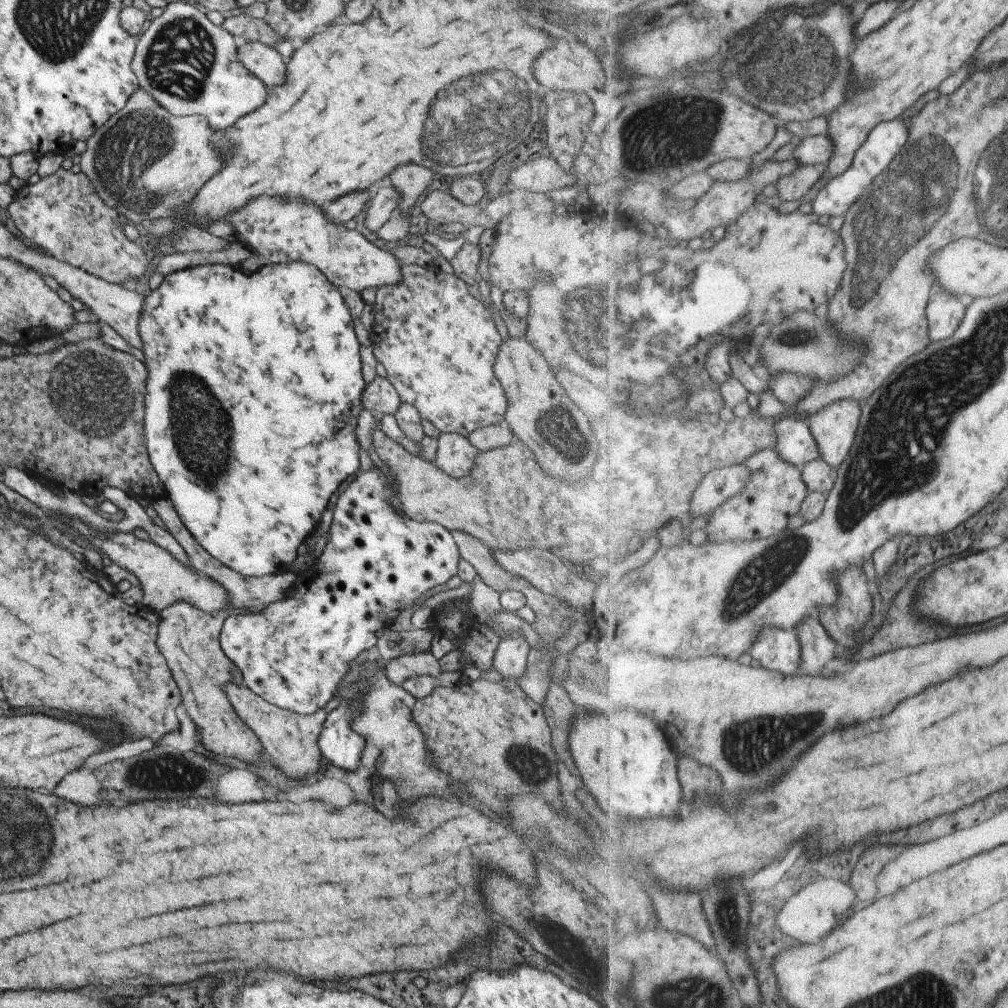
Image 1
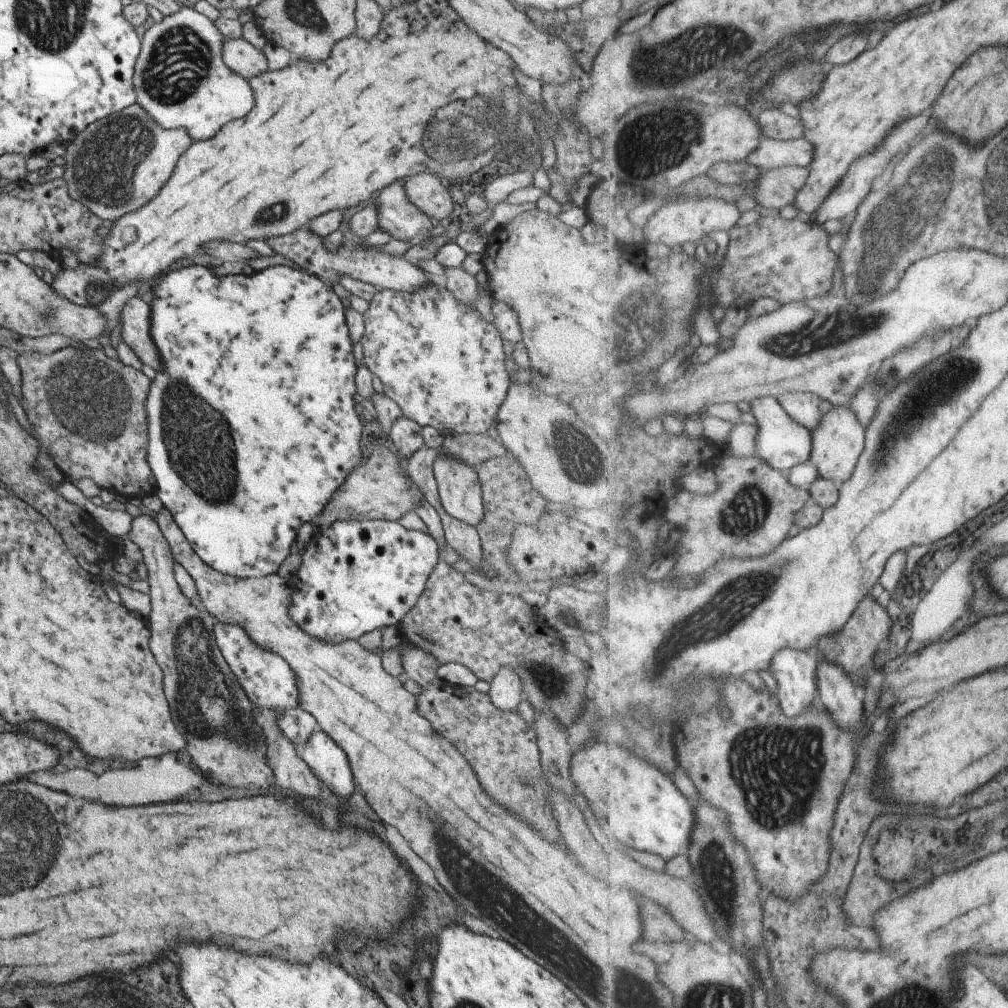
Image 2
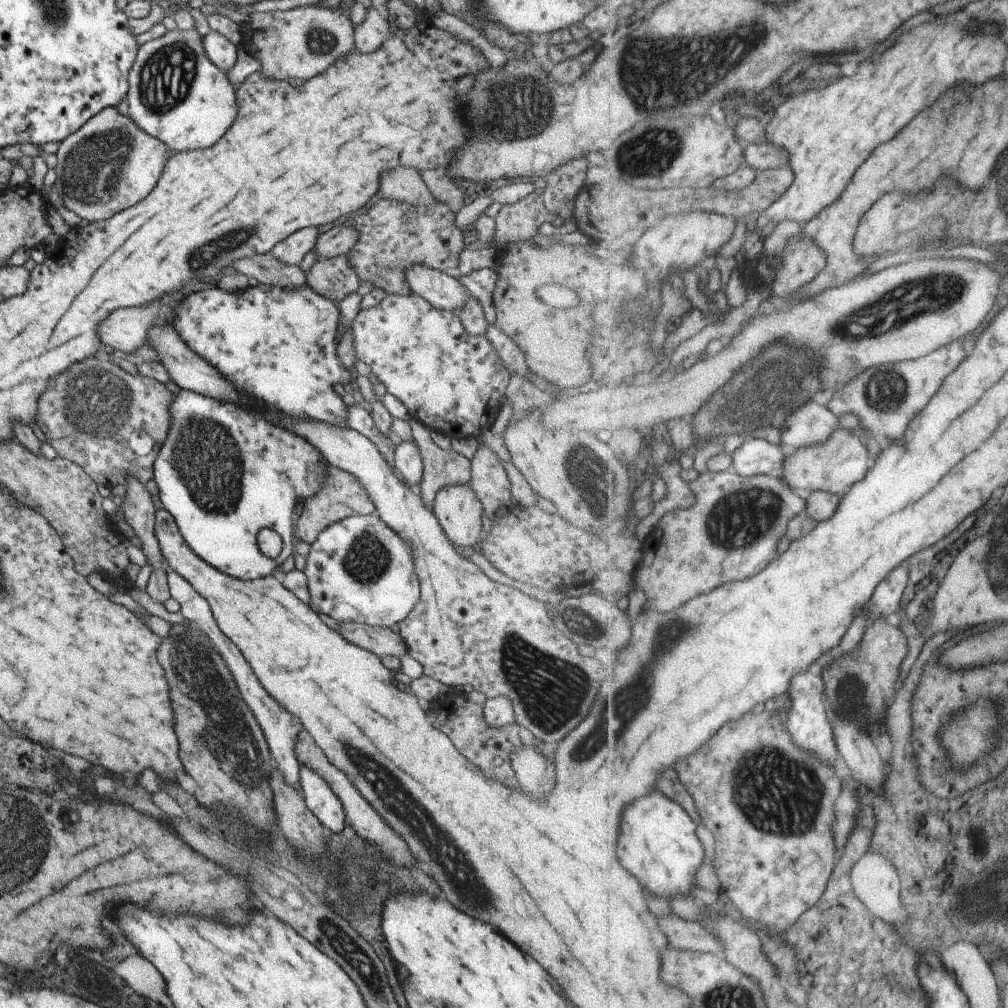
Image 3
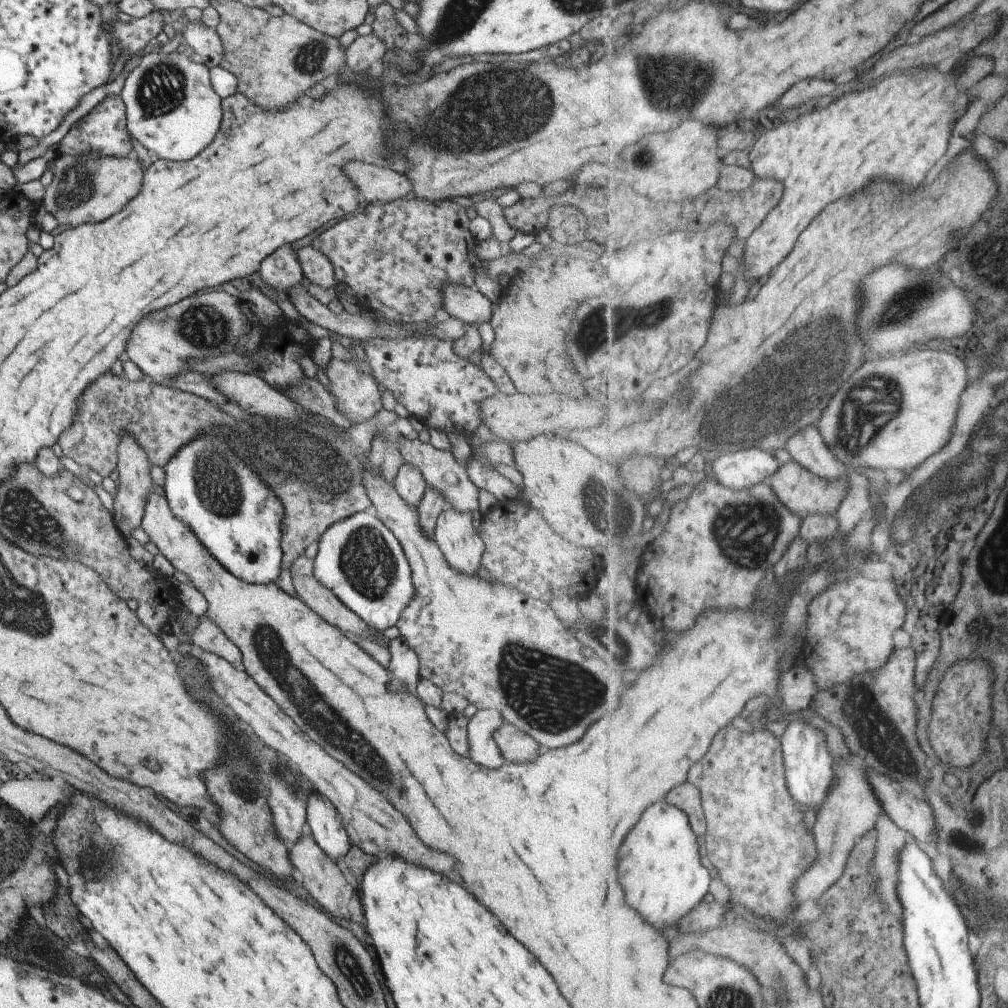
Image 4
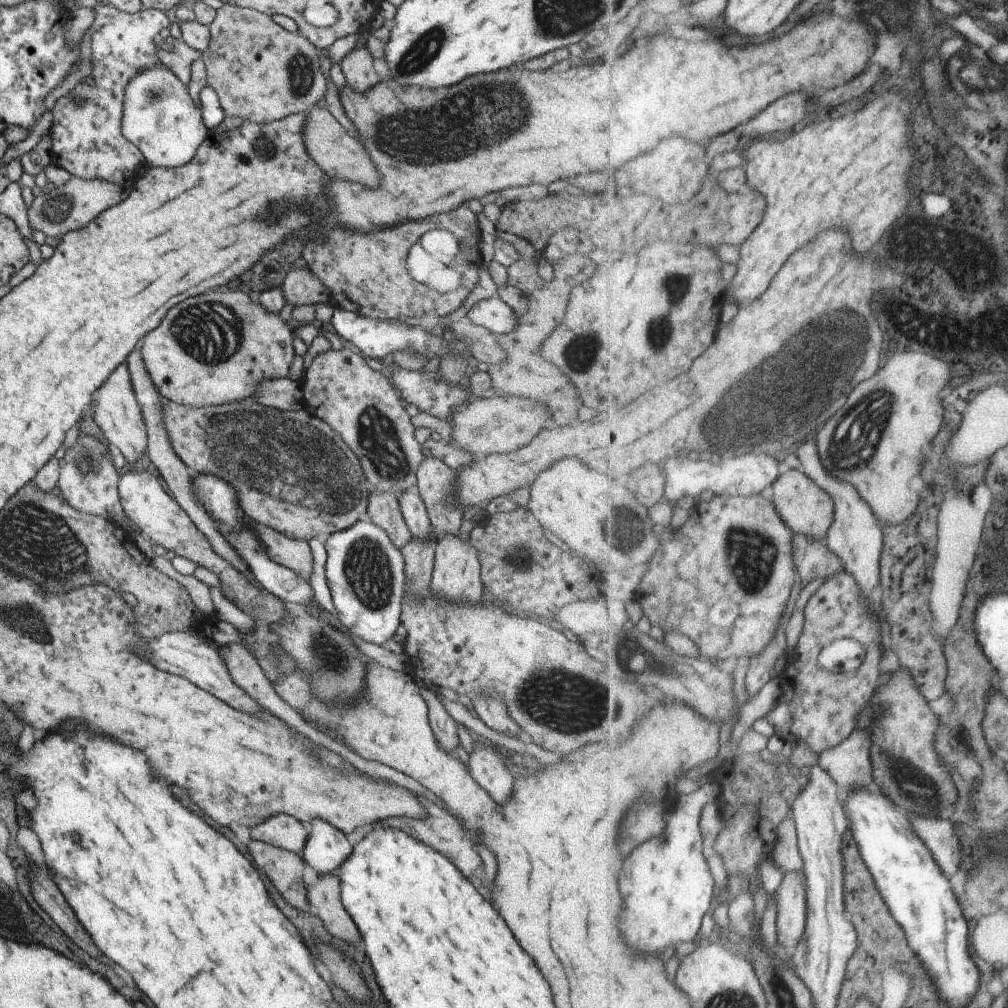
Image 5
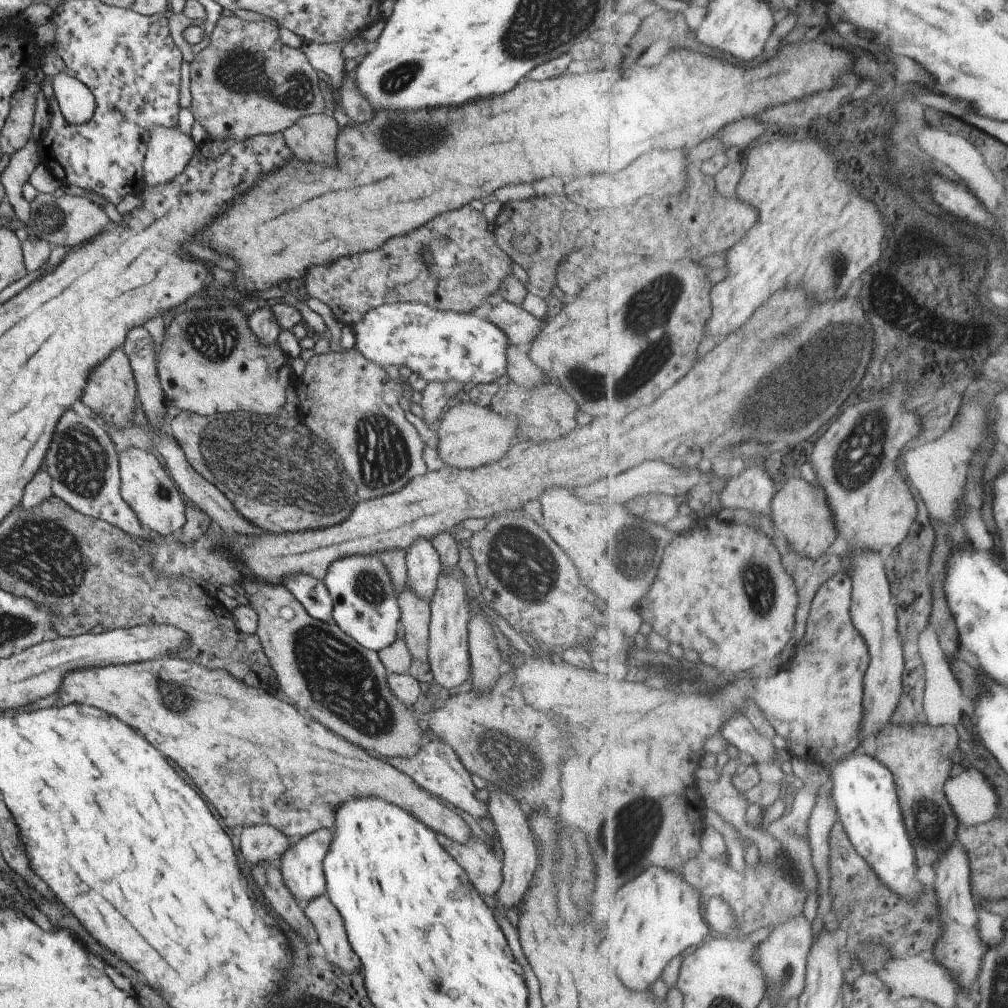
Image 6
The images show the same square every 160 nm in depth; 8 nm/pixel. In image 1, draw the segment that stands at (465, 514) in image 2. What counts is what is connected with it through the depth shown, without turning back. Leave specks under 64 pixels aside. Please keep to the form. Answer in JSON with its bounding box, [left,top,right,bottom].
[433,433,478,477]

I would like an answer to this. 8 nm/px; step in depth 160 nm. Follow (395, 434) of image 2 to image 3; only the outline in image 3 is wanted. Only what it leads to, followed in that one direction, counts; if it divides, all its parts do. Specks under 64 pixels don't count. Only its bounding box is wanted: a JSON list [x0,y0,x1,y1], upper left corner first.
[392,442,422,490]

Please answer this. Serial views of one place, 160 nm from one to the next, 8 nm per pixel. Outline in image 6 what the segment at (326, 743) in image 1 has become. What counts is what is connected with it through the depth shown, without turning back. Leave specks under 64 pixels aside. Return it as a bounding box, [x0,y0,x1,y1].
[279,829,331,905]

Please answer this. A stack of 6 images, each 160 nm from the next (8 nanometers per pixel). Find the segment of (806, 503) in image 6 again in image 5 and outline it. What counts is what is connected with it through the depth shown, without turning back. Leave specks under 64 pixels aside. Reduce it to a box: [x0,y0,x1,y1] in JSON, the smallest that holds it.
[769,468,836,540]

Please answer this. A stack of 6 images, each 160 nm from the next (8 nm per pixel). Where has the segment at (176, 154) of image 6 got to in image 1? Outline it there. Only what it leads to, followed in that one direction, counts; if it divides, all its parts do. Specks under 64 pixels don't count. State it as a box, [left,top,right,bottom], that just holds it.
[131,2,267,130]

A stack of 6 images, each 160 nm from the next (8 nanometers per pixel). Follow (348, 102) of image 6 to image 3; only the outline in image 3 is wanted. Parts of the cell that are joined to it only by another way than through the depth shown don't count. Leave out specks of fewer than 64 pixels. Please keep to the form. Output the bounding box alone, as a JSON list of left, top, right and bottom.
[354,5,389,52]

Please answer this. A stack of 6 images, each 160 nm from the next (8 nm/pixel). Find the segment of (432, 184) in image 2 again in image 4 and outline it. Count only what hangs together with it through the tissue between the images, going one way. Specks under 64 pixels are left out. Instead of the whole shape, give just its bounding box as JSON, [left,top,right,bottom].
[343,162,411,202]

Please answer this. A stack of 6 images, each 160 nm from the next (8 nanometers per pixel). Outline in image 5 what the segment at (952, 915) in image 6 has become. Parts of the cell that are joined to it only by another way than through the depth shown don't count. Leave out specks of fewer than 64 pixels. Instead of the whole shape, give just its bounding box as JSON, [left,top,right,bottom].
[906,813,961,875]

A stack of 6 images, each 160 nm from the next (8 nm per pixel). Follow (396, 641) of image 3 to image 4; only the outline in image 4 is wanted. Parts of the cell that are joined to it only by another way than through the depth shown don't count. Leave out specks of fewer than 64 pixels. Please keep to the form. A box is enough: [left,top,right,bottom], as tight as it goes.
[290,555,388,648]

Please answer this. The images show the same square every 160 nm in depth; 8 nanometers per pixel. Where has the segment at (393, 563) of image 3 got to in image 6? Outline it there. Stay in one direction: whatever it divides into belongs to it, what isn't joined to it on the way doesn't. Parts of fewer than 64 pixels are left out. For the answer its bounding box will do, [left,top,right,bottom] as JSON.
[321,554,400,653]

